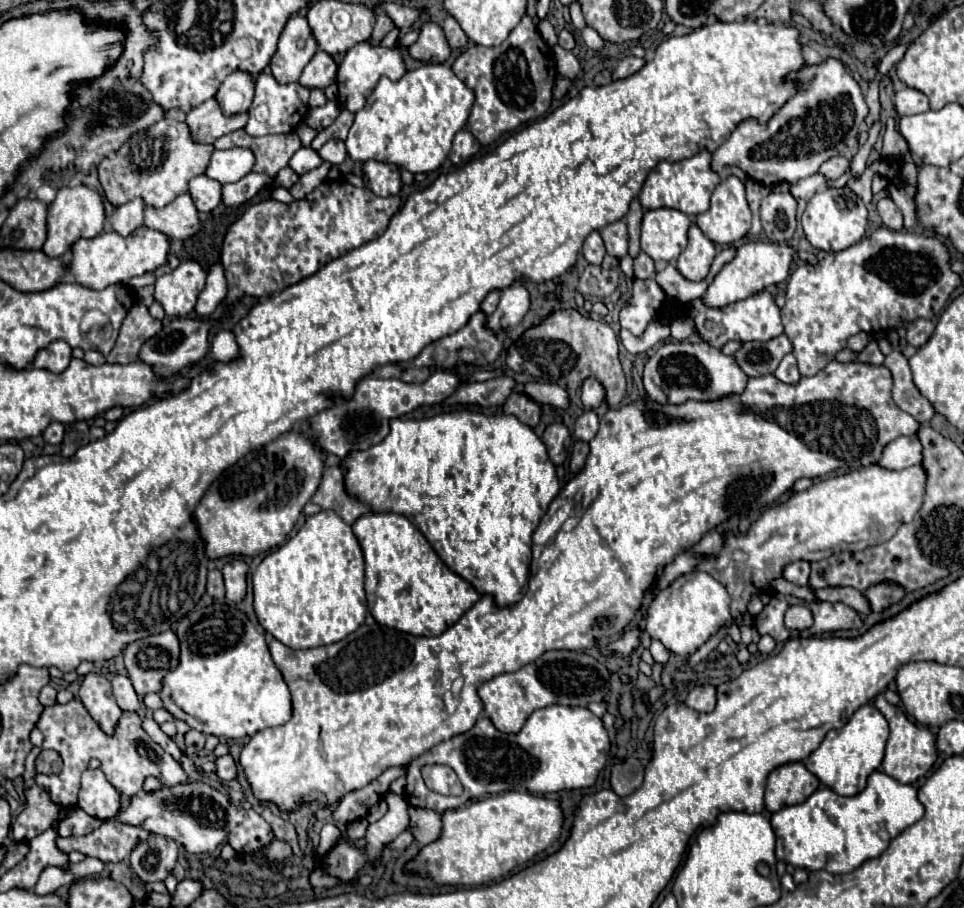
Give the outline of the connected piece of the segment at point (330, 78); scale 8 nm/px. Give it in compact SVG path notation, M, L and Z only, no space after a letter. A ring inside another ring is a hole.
M317 50L311 62L305 66L299 84L307 88L327 88L329 84L335 82L335 76L337 76L335 58L323 50Z

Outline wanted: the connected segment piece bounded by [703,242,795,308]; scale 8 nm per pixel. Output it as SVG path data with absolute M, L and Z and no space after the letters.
M745 242L739 250L733 262L729 262L711 282L707 288L703 302L713 308L723 308L731 302L743 300L745 296L751 296L771 284L781 284L791 270L795 258L795 248L789 244L771 244L771 242Z

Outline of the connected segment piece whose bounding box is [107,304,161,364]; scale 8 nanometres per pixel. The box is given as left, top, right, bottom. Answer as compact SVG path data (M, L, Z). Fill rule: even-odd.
M135 304L121 324L117 344L107 356L109 364L131 364L137 360L139 348L161 330L161 322L155 320L147 306Z

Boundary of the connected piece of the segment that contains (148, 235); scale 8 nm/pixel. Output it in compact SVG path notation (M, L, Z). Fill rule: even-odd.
M141 226L125 238L111 230L111 232L101 232L95 238L79 238L75 244L71 244L69 248L71 260L67 264L67 272L73 274L77 284L91 290L103 290L111 284L127 282L133 276L141 276L149 270L155 270L157 266L167 262L167 252L169 252L169 240L165 234L157 230Z

